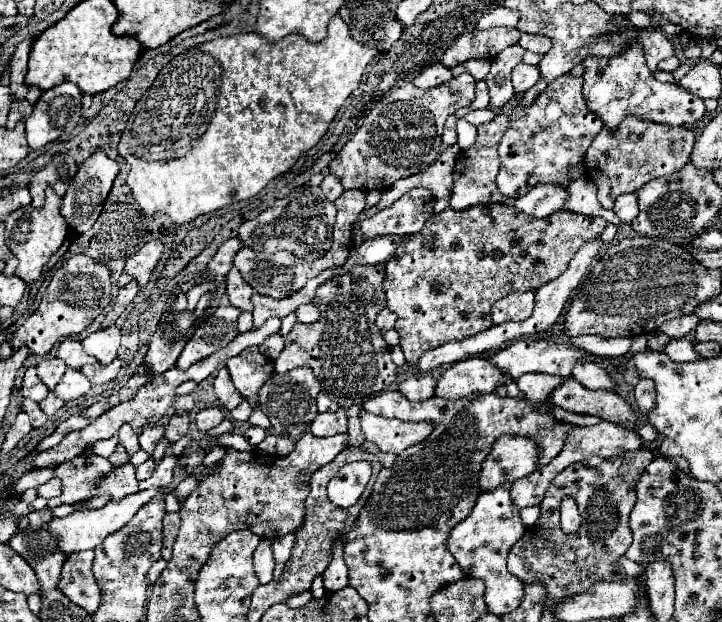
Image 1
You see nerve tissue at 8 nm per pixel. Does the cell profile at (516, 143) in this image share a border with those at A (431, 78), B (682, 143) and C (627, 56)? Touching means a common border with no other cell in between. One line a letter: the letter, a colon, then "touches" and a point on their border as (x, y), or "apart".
A: apart
B: touches (591, 143)
C: touches (588, 106)

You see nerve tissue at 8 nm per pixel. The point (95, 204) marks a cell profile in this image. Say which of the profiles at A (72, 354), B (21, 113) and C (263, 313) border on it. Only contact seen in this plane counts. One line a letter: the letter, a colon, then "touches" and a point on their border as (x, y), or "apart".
A: apart
B: apart
C: apart

